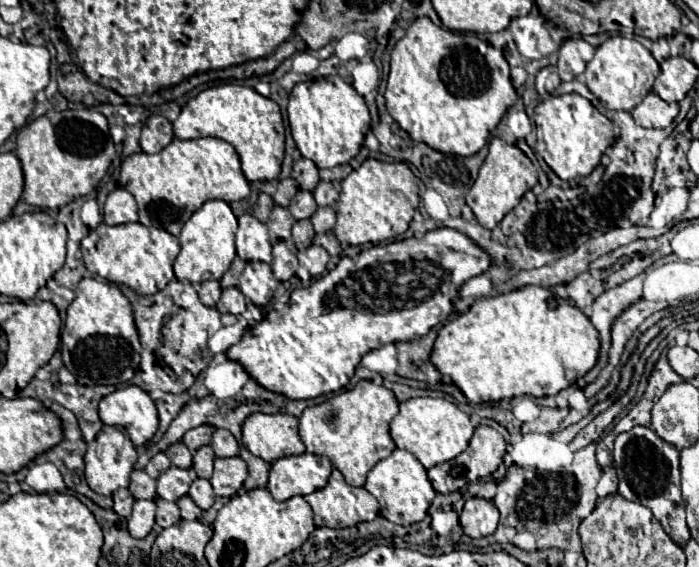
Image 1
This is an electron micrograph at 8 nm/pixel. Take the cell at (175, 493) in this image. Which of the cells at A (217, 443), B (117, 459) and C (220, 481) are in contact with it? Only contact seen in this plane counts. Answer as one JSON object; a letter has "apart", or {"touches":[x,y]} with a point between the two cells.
{"A":"apart","B":"apart","C":"apart"}

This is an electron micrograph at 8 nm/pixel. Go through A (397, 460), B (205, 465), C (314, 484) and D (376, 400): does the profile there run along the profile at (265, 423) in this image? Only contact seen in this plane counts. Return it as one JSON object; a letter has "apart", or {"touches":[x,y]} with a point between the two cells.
{"A":"apart","B":"apart","C":{"touches":[288,455]},"D":{"touches":[302,441]}}

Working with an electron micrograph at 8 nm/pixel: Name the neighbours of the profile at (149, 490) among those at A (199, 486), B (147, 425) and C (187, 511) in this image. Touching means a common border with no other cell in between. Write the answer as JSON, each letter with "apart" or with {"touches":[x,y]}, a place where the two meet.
{"A":"apart","B":"apart","C":"apart"}

